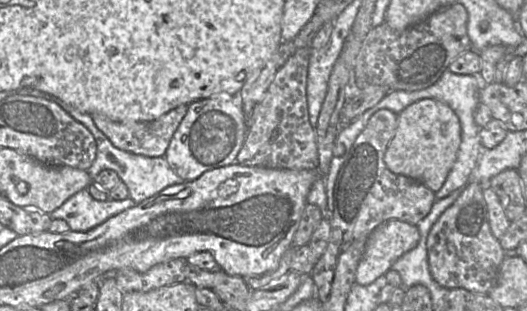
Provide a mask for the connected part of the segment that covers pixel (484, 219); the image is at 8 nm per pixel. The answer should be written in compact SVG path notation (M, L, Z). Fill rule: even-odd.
M470 180L453 204L439 216L427 237L427 253L431 275L439 285L449 290L462 288L477 294L489 295L504 260L504 250L490 229L487 207L482 194L483 186L485 185L481 185L478 180Z

